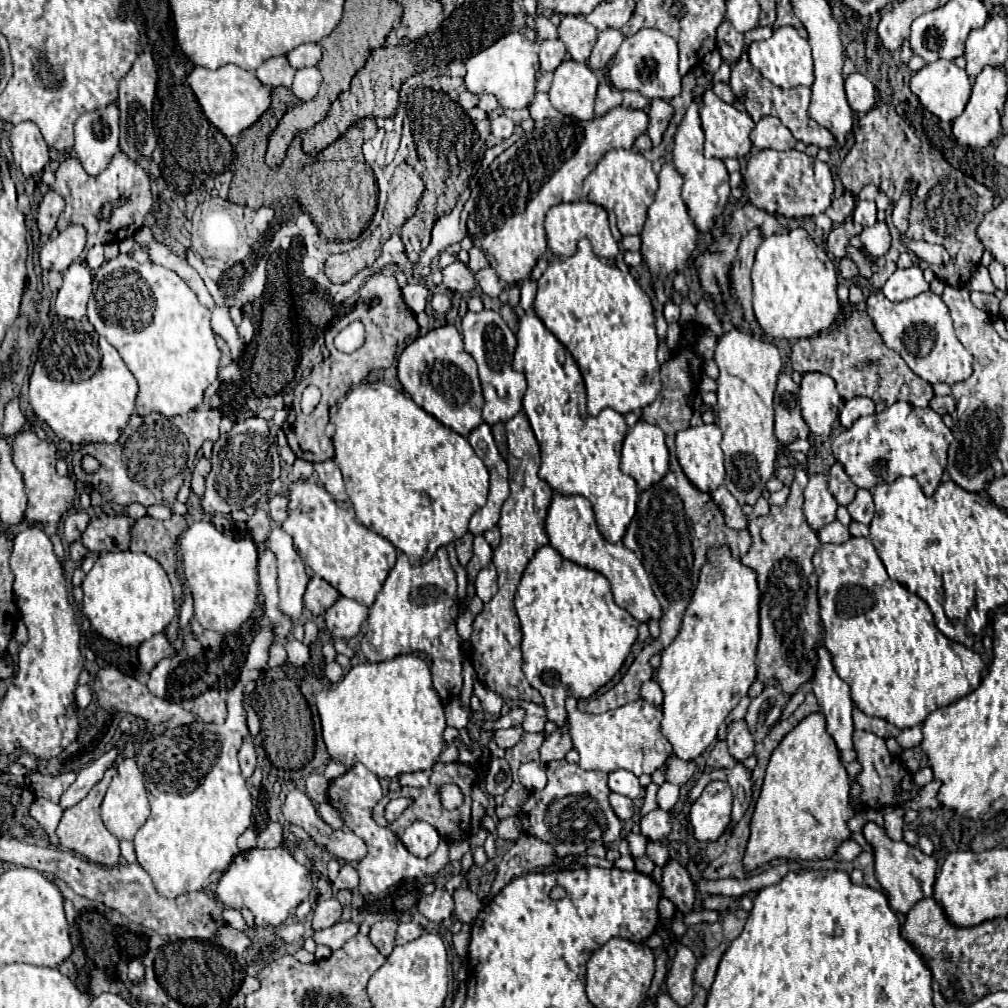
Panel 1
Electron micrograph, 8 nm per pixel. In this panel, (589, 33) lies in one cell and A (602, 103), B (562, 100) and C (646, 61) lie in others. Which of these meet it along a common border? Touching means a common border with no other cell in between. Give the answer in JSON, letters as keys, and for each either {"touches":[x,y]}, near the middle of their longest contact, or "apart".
{"A":"apart","B":{"touches":[576,60]},"C":"apart"}

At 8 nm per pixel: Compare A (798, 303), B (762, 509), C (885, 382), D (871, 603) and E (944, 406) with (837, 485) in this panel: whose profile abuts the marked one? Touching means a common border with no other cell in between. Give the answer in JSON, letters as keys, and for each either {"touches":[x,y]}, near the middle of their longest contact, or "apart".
{"A":"apart","B":"apart","C":"apart","D":"apart","E":"apart"}

